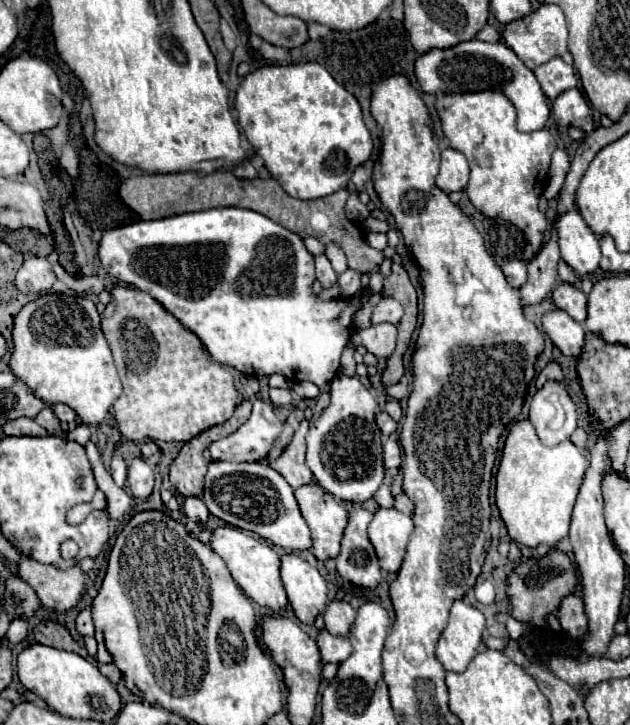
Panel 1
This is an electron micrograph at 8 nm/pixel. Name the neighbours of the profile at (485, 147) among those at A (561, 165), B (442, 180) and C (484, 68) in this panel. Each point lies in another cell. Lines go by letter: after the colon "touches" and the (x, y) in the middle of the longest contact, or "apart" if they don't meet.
A: touches (548, 170)
B: touches (467, 163)
C: touches (506, 97)

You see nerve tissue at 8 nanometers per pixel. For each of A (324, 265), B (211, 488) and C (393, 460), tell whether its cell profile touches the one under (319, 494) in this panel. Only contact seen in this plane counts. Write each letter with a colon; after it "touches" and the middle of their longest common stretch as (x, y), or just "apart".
A: apart
B: touches (304, 519)
C: apart

